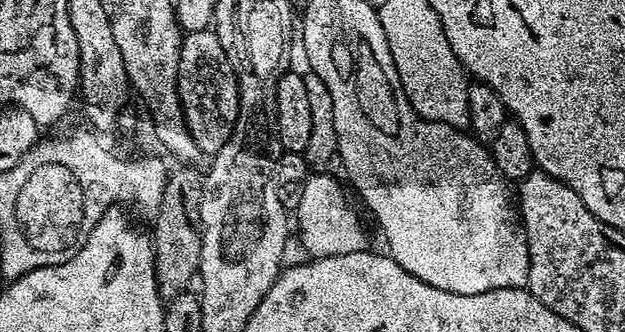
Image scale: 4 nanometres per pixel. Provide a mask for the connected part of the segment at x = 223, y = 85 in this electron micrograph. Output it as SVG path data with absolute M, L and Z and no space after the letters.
M212 28L191 31L181 38L177 94L185 116L185 126L191 131L191 139L200 147L202 154L212 155L227 143L237 122L239 91L237 77L233 74L227 51L219 43L219 35Z

